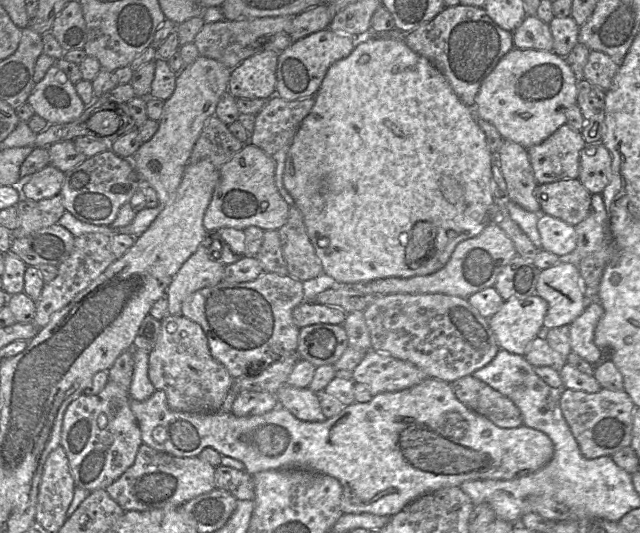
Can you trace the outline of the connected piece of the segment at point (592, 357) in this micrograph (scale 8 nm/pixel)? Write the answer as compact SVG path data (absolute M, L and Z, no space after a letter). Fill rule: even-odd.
M600 302L587 303L584 311L570 324L572 351L592 365L606 358L594 342L595 329L603 315L604 308Z

